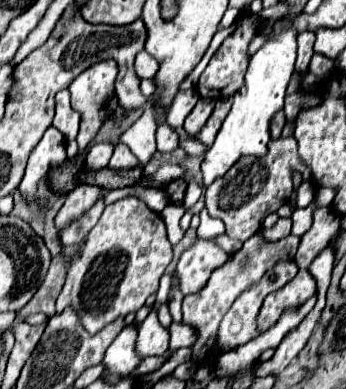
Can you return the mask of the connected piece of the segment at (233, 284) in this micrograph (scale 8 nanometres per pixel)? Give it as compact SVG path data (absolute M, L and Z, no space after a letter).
M253 234L253 236L243 244L243 248L231 256L231 260L229 260L225 266L217 268L217 270L211 274L207 286L205 286L199 294L185 296L185 300L183 300L183 320L185 320L187 324L191 324L191 326L197 330L197 342L195 342L195 346L191 348L195 362L207 358L205 352L209 352L211 346L215 346L219 322L221 322L223 314L231 308L233 300L235 300L245 288L249 288L253 282L257 282L277 260L291 260L291 258L295 258L297 246L299 246L299 238L297 238L297 236L287 236L287 238L277 240L277 242L267 242L261 234Z

